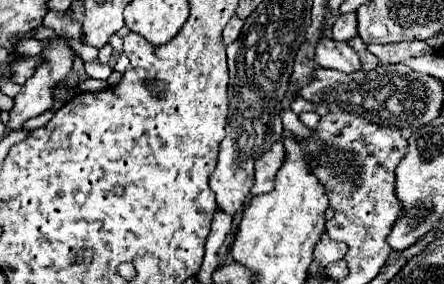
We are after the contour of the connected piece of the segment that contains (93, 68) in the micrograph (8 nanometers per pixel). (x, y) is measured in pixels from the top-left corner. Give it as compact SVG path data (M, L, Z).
M98 61L84 63L84 69L92 79L108 79L112 73L112 67L108 63L98 63Z

